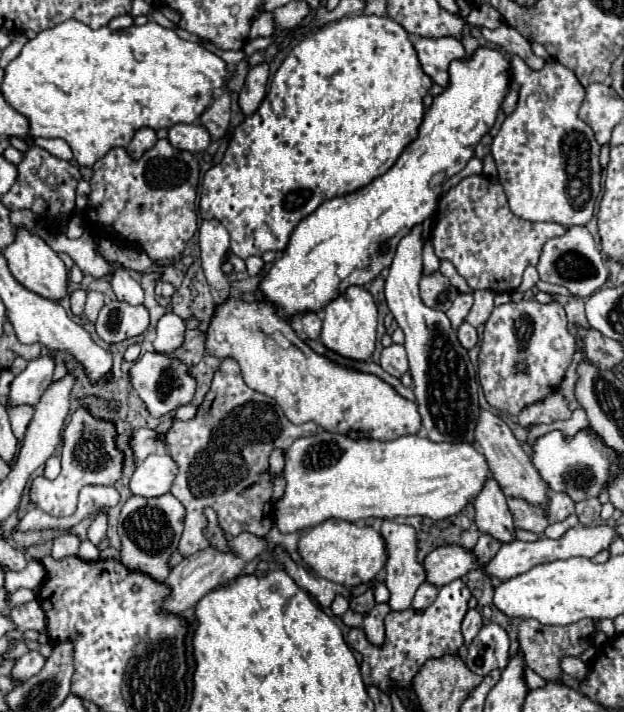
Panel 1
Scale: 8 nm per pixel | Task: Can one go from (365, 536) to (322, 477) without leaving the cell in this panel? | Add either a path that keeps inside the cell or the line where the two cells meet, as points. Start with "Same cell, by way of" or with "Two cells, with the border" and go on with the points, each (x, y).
Two cells, with the border (300, 533), (304, 529), (317, 526), (317, 524), (321, 524), (321, 522), (331, 518), (338, 518), (356, 524), (364, 523)

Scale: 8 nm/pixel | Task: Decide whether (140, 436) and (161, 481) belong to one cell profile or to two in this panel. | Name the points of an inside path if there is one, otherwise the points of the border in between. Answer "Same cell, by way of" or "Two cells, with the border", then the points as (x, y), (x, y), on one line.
Two cells, with the border (135, 466), (143, 462), (143, 460), (145, 460), (147, 456), (150, 456), (154, 453), (158, 453), (160, 451)

